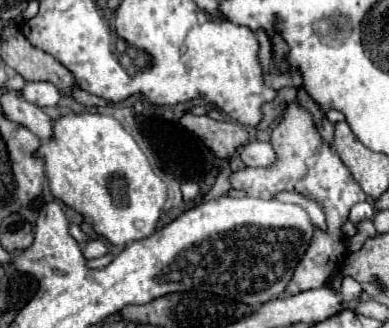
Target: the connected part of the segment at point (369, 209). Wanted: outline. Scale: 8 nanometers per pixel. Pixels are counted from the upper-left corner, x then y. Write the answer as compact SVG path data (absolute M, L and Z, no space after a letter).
M357 203L351 207L351 213L349 213L349 219L351 223L359 223L359 221L365 221L373 215L373 205L371 203Z

